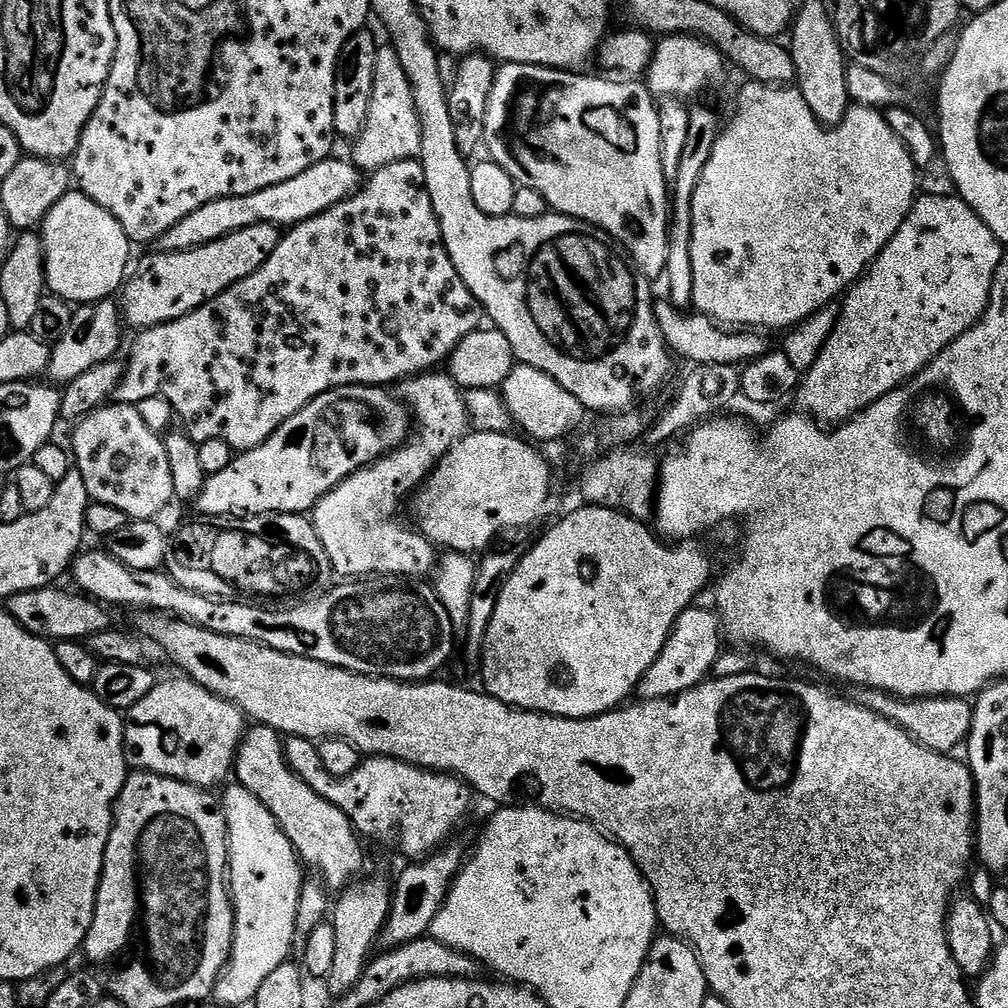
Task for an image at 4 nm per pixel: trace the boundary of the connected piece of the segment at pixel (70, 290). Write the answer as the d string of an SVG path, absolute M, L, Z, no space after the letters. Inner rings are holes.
M69 190L56 203L54 210L50 210L50 214L46 214L38 235L44 242L44 282L51 295L60 296L69 304L79 306L115 297L121 291L130 272L128 259L132 256L134 245L122 230L118 218L114 218L114 214L102 210L102 206L98 206L98 202L91 200L84 192Z

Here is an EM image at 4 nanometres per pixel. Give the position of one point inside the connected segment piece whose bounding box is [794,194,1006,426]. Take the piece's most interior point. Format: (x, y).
(933, 281)

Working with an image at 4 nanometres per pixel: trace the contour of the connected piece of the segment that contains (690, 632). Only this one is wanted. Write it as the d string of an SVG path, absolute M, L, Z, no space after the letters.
M693 606L676 620L672 627L672 633L668 636L666 646L662 646L662 654L646 670L646 674L640 680L638 696L641 701L669 700L671 696L682 694L691 688L709 679L712 667L720 656L720 640L722 641L722 625L720 617L711 607L700 608Z

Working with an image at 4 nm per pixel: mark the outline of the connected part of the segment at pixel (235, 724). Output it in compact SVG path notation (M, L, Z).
M161 679L154 690L142 698L142 702L127 709L124 720L124 759L127 760L129 769L169 776L196 788L212 790L215 789L215 784L223 785L233 775L236 752L246 735L246 717L236 705L214 695L196 681L179 679Z

